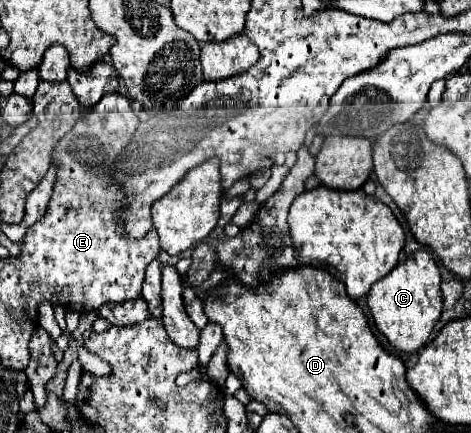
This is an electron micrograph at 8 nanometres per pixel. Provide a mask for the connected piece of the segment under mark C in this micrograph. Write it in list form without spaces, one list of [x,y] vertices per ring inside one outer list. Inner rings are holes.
[[[425,249],[407,255],[387,277],[377,281],[367,295],[367,305],[377,329],[385,335],[393,349],[403,353],[419,351],[427,341],[441,317],[441,275],[433,255]]]

